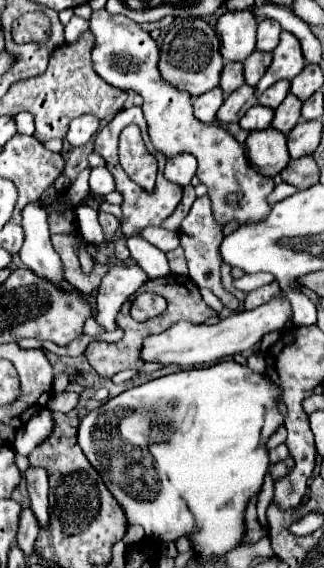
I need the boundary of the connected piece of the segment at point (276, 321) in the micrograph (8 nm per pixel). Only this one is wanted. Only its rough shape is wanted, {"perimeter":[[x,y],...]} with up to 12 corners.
{"perimeter":[[281,291],[215,325],[179,321],[143,343],[143,359],[213,365],[281,331]]}

